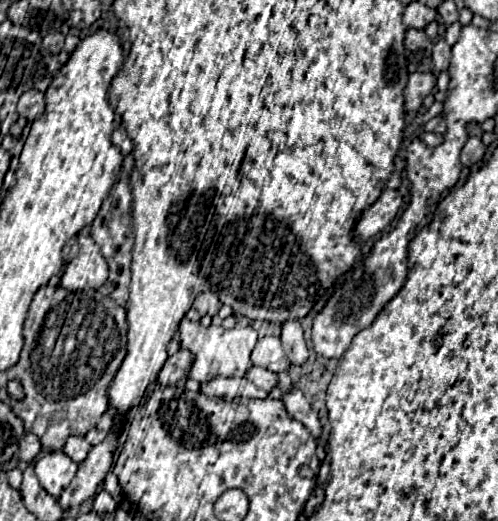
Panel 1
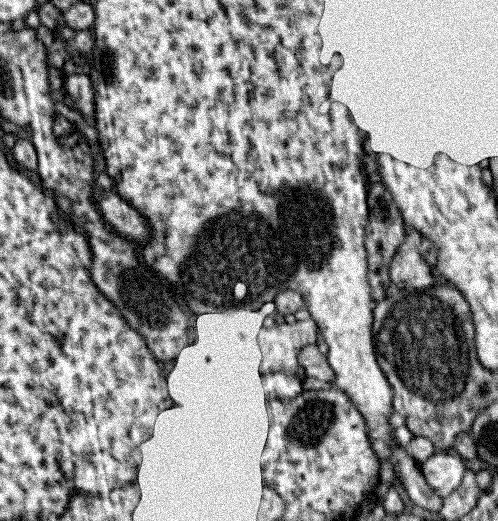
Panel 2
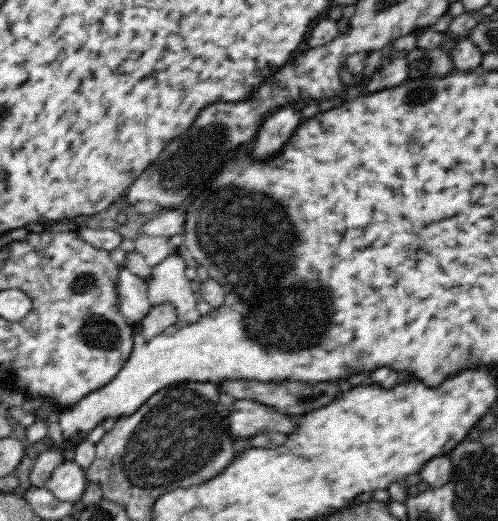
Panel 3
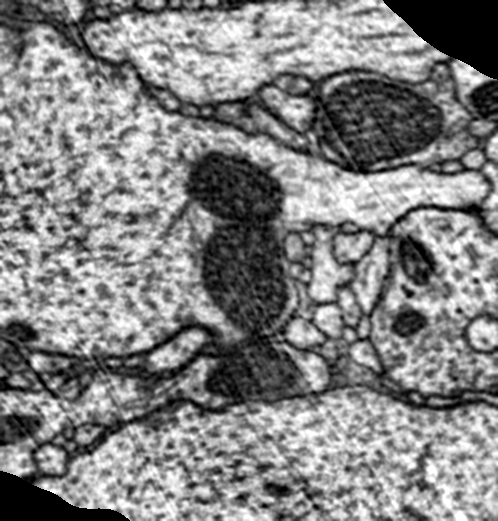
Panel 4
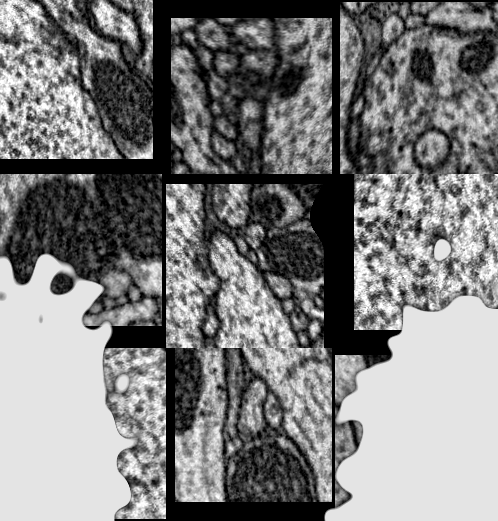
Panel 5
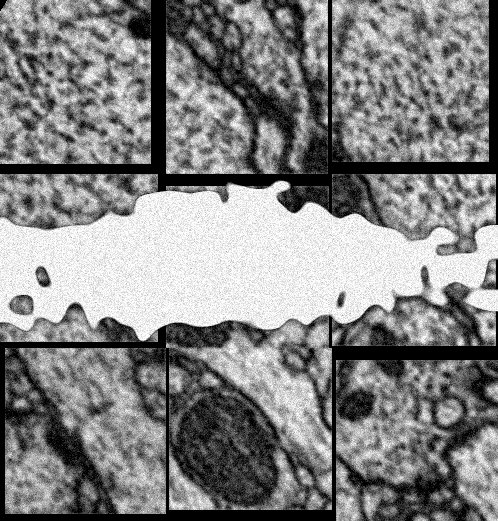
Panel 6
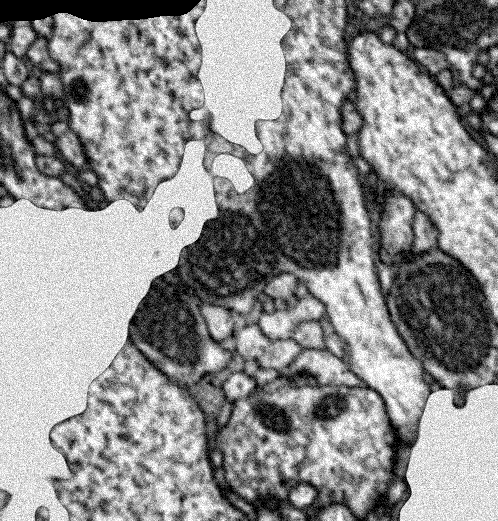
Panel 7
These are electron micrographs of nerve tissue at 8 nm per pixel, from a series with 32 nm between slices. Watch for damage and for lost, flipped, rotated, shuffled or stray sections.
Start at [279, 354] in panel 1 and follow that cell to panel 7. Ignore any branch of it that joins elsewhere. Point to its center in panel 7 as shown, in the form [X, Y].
[251, 342]

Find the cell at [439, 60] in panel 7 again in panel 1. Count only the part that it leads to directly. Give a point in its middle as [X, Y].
[30, 104]

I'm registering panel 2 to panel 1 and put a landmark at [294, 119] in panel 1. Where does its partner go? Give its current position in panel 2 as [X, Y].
[203, 119]

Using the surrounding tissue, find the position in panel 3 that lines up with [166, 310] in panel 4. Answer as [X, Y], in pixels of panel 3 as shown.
[307, 163]

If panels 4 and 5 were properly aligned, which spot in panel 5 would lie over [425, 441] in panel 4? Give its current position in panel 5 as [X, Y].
[156, 477]

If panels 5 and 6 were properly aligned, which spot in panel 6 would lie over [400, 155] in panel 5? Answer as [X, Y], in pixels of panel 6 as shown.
[466, 389]

